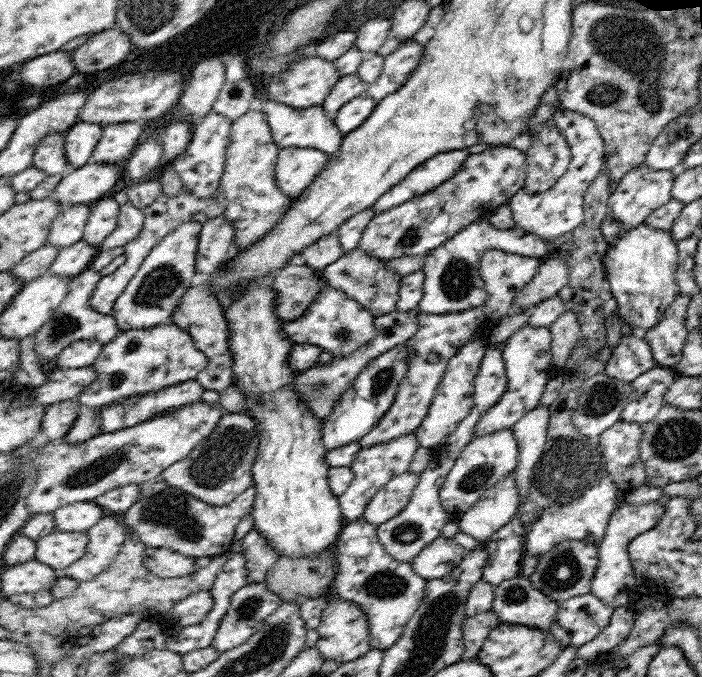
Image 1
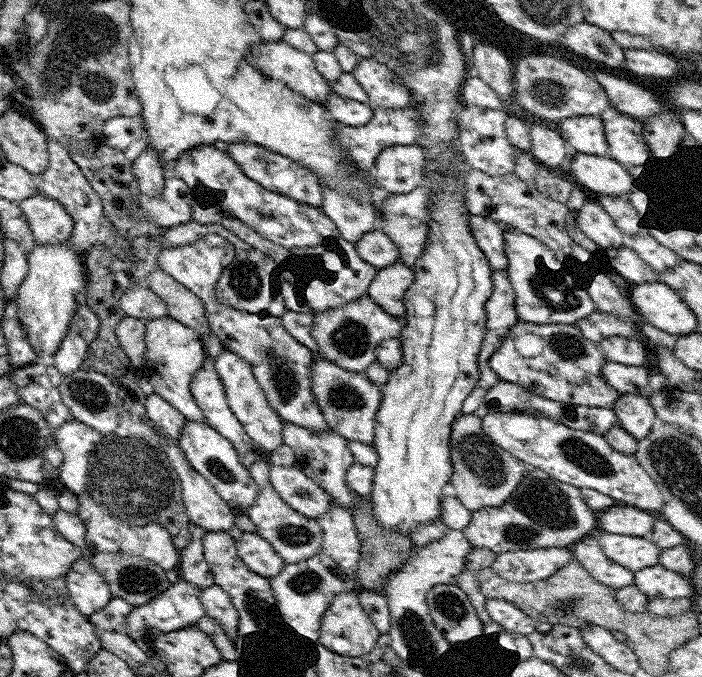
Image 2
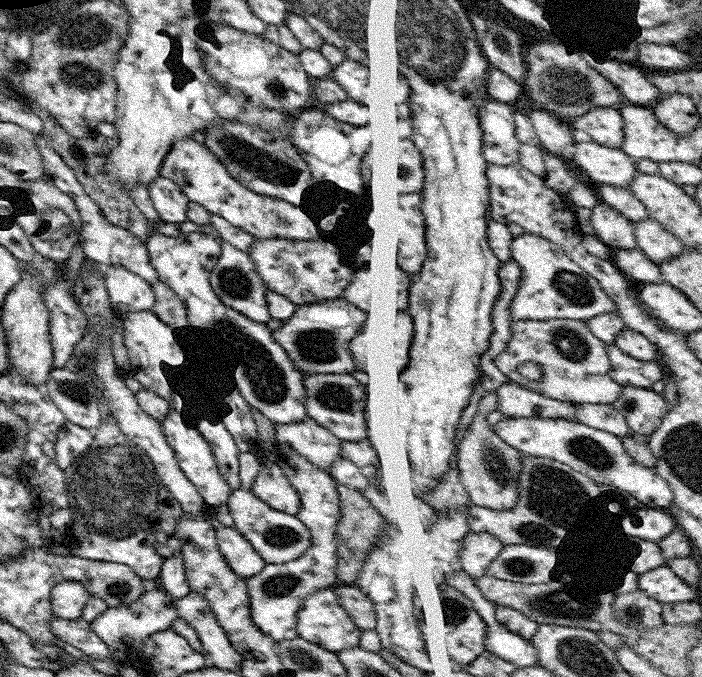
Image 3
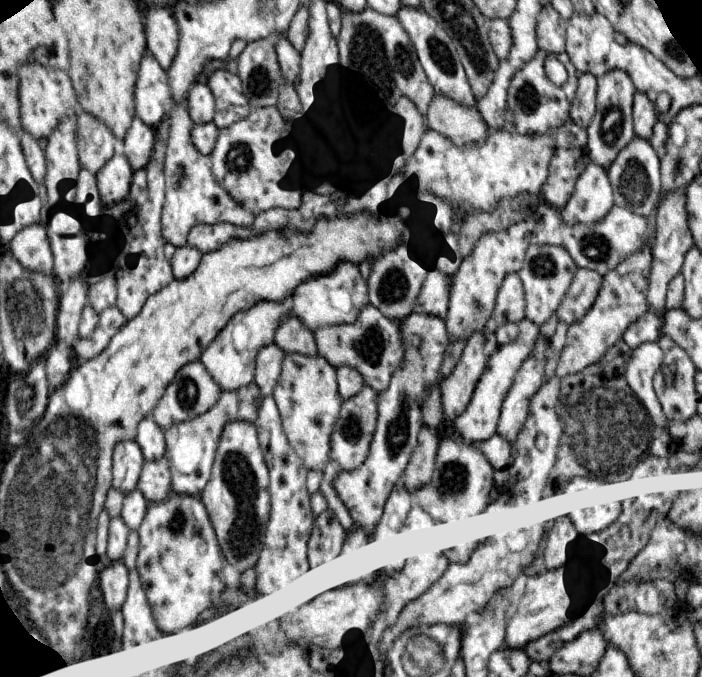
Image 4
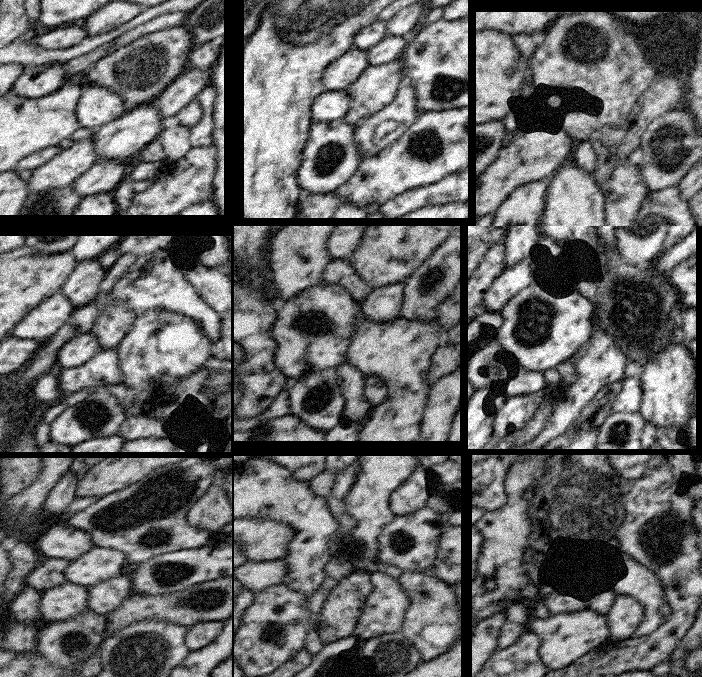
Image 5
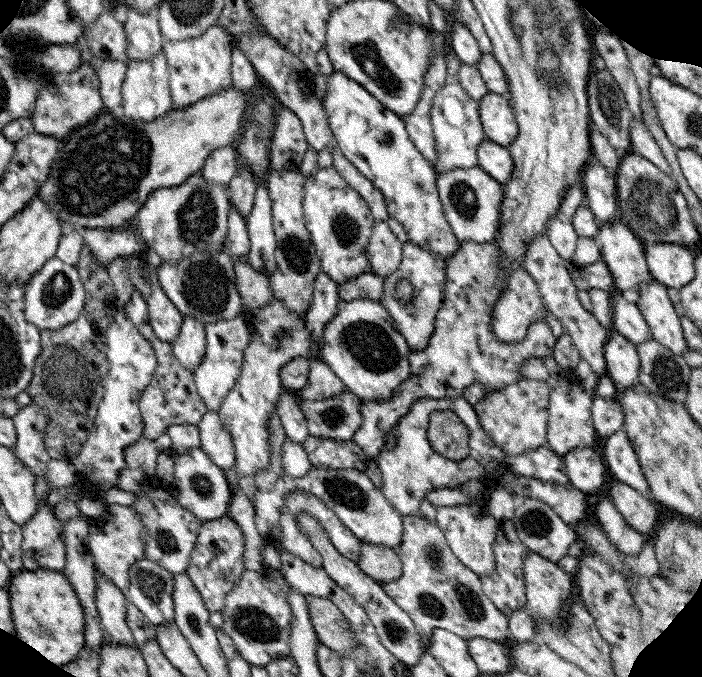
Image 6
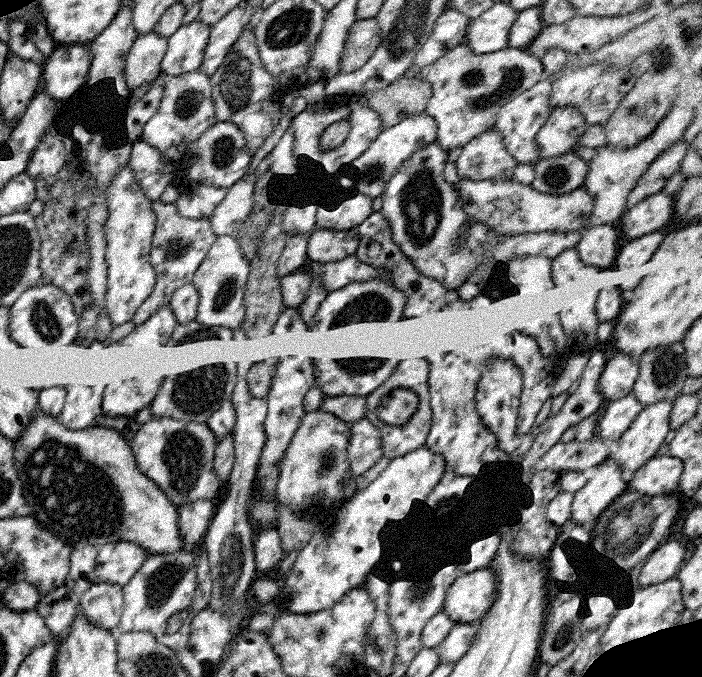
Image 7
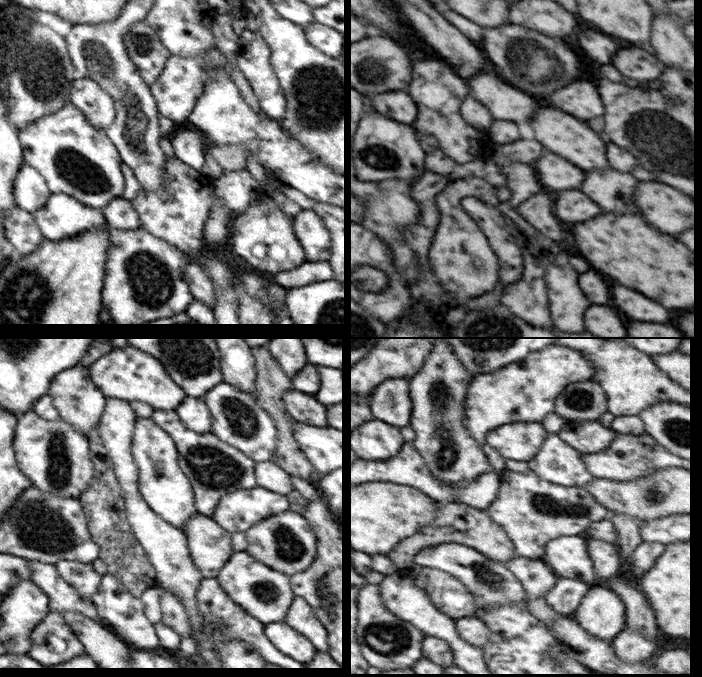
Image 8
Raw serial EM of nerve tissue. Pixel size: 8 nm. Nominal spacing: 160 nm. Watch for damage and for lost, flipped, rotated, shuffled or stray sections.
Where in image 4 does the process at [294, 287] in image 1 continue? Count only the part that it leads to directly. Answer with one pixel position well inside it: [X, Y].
[293, 335]

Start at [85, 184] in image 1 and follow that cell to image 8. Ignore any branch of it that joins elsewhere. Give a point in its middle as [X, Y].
[505, 103]

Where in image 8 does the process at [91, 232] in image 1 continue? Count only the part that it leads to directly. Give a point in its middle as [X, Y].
[573, 206]

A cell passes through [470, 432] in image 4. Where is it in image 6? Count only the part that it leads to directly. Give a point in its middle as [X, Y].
[190, 346]

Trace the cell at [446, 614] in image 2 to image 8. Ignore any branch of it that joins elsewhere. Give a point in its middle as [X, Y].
[387, 643]

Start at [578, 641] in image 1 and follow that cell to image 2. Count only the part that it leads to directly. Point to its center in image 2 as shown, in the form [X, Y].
[113, 617]

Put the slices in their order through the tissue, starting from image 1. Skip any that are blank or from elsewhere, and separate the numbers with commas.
1, 2, 3, 4, 5, 6, 7, 8

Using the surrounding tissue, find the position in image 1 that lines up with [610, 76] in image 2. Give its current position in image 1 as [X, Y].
[91, 76]

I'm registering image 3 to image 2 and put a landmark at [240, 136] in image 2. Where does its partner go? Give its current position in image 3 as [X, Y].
[226, 137]

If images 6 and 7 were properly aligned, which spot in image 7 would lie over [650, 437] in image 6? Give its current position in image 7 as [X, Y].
[661, 290]

